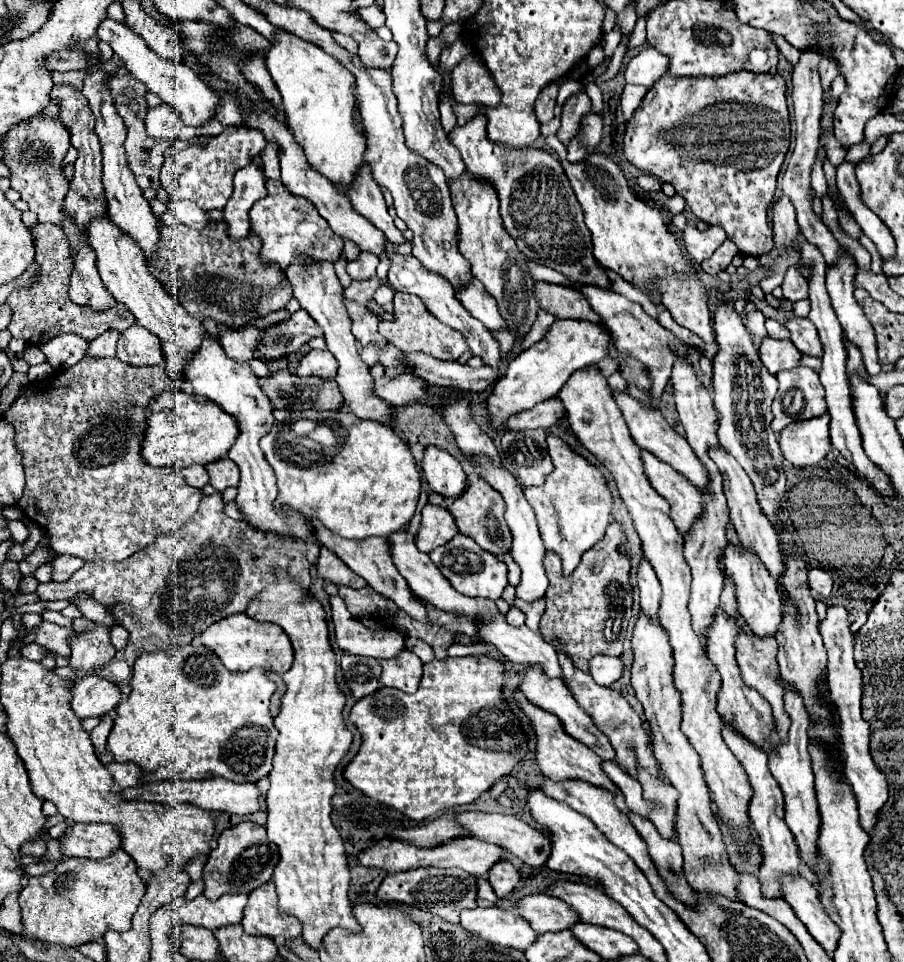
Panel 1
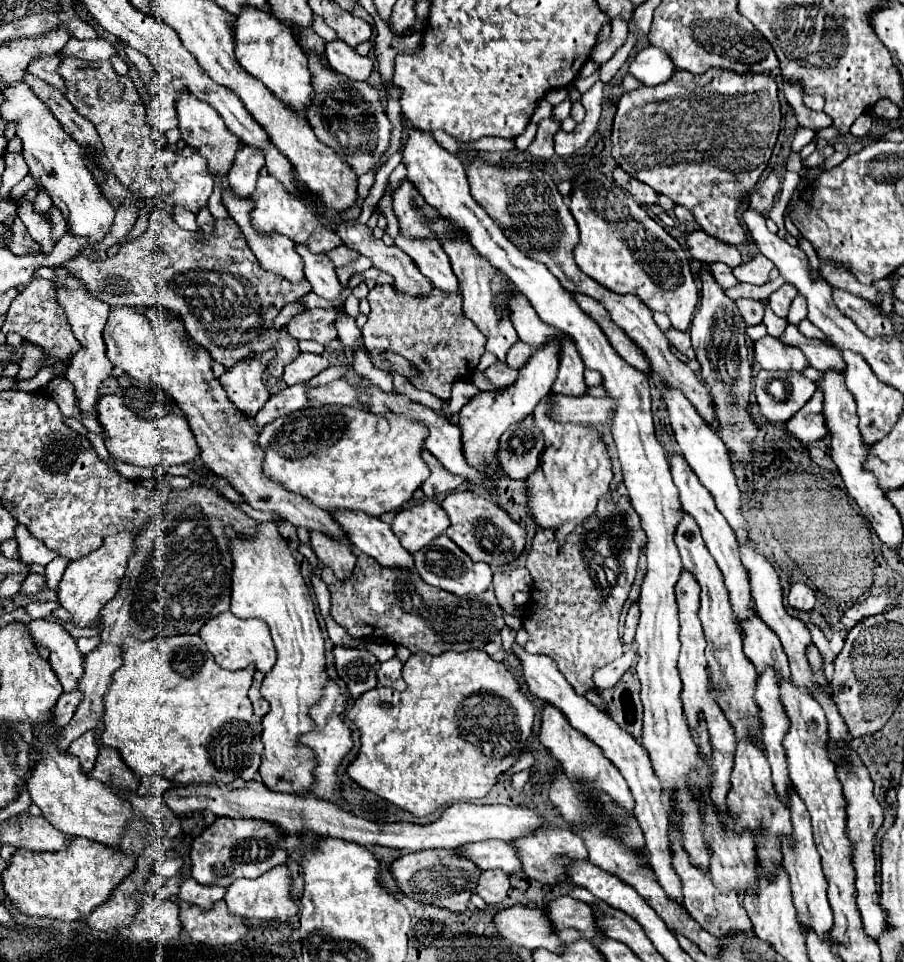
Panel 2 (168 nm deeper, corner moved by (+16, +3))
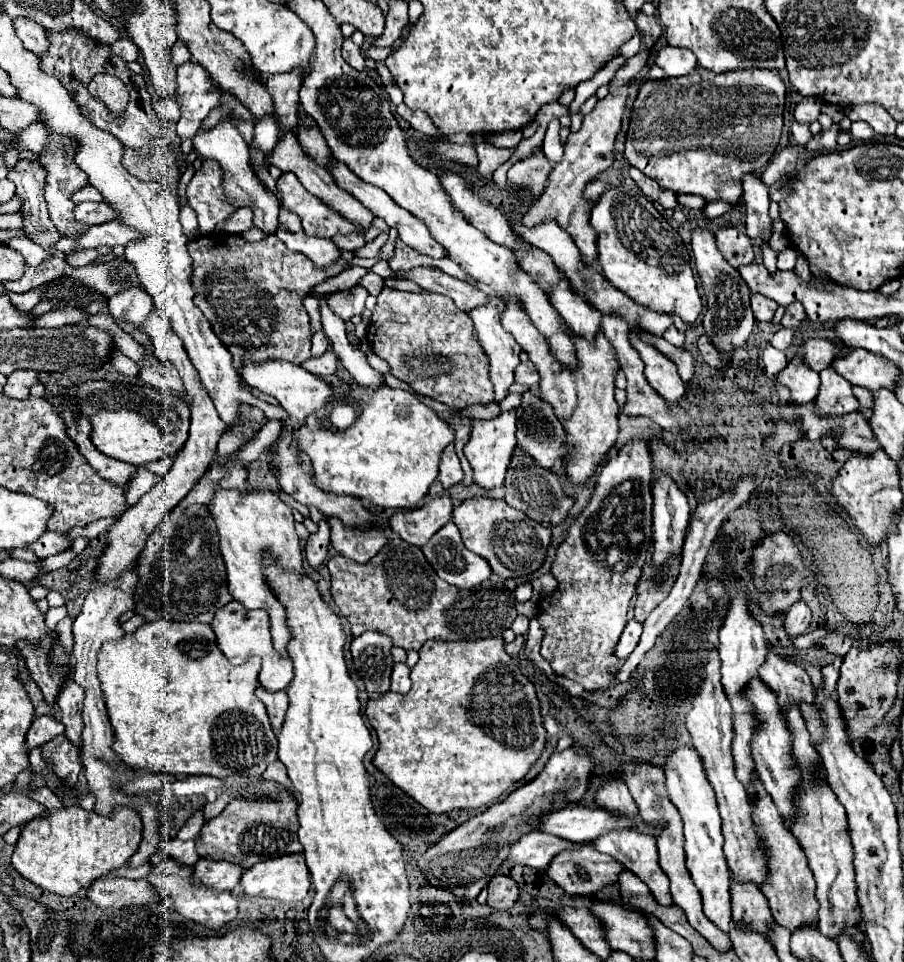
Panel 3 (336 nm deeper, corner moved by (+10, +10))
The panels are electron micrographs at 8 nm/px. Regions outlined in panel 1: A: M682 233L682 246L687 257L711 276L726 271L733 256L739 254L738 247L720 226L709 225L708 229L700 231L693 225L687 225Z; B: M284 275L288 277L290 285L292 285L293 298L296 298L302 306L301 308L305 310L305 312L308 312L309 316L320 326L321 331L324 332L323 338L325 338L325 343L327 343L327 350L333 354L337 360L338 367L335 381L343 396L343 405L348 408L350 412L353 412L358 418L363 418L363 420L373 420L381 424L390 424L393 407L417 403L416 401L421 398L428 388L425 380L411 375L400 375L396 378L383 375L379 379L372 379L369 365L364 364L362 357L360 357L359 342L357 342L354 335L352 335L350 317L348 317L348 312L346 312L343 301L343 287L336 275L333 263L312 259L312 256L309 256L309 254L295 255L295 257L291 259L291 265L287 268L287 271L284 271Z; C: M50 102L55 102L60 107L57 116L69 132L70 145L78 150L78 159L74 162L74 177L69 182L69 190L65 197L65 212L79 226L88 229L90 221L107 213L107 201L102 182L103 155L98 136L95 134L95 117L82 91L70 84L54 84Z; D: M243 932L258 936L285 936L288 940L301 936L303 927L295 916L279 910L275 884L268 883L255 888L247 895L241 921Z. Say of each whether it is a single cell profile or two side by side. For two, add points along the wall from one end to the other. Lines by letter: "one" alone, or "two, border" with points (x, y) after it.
A: two, border (727, 239), (710, 257), (699, 265)
B: two, border (373, 379), (372, 392), (392, 407)
C: one
D: one

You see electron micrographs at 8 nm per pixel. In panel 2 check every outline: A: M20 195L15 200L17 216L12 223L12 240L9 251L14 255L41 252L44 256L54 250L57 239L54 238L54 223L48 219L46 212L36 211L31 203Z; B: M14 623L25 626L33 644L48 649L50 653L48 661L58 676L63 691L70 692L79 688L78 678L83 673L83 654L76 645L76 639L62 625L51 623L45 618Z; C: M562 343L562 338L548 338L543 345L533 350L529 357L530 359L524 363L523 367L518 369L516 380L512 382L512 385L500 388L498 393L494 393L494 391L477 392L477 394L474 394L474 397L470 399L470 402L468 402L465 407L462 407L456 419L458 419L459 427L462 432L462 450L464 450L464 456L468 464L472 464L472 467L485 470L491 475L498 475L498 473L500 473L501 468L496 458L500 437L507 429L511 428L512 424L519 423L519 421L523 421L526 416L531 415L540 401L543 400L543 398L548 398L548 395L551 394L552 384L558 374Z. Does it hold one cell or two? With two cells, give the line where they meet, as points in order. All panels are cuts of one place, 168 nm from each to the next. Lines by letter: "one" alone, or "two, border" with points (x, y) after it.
A: two, border (16, 216), (21, 221), (28, 235), (39, 246), (39, 251)
B: one
C: one

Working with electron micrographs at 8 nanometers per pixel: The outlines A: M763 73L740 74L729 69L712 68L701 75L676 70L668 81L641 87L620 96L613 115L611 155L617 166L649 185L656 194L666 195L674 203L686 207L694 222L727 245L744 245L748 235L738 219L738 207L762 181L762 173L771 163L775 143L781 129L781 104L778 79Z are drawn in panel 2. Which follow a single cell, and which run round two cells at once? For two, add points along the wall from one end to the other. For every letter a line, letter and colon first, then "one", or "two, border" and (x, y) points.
A: one

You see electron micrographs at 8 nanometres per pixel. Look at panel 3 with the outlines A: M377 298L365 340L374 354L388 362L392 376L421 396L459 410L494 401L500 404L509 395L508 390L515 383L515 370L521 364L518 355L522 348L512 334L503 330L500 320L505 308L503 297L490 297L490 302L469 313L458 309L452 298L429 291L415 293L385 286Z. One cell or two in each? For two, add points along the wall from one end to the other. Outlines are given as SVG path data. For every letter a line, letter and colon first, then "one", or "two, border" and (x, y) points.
A: two, border (469, 313), (477, 341), (489, 360), (489, 379), (493, 386), (495, 400)

